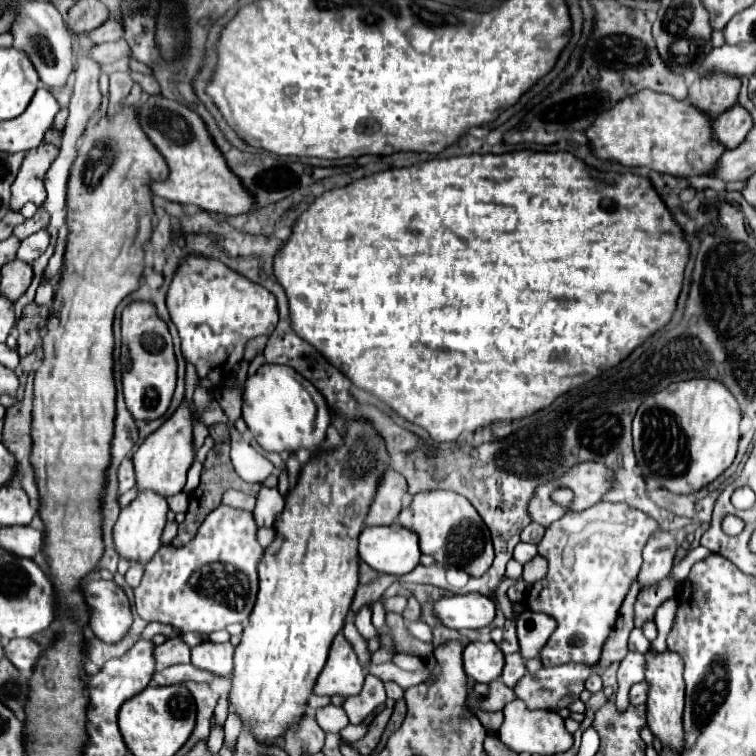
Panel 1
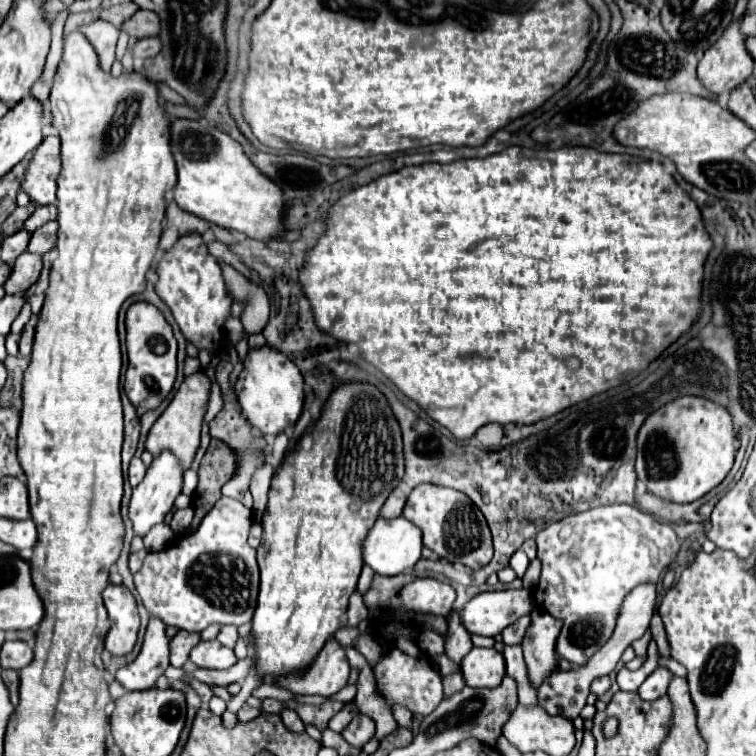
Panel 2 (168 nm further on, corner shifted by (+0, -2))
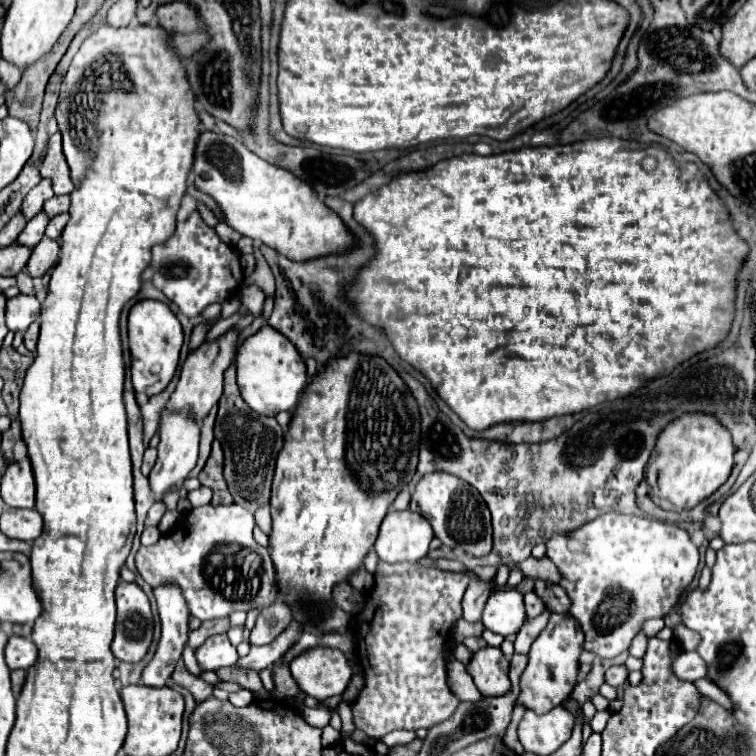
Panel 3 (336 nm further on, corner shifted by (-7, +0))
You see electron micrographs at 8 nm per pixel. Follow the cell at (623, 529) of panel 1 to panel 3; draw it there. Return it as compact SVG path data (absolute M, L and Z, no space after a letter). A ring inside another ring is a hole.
M606 512L570 532L556 532L546 542L546 556L560 570L560 586L570 596L570 614L578 620L584 632L582 648L598 658L616 658L628 650L632 638L640 632L644 620L666 616L678 602L680 594L692 582L698 568L698 548L692 544L686 530L656 520L650 516Z

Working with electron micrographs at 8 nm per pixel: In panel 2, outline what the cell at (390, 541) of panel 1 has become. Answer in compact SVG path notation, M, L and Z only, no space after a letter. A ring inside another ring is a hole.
M399 516L393 520L385 520L379 518L375 522L375 526L369 530L369 536L365 540L365 552L363 552L363 560L365 564L369 564L377 574L383 576L395 576L395 574L403 574L403 572L411 572L415 562L421 558L421 530L409 522L407 518Z

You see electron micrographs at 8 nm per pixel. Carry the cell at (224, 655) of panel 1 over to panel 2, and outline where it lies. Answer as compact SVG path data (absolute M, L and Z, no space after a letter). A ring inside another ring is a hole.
M207 640L207 642L199 642L193 650L191 650L191 662L197 664L199 668L229 668L237 662L235 654L231 648L225 648L223 644L219 644L219 640Z

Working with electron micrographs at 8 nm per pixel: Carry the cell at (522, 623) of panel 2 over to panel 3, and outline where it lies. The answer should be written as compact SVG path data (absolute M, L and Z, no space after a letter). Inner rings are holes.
M534 592L524 594L524 602L526 602L526 620L532 620L544 612L544 602Z

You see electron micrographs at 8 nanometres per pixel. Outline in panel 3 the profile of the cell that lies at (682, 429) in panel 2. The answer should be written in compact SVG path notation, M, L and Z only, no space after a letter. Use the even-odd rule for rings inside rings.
M682 414L660 430L656 448L646 466L650 498L664 510L686 510L714 494L730 476L734 466L732 434L712 414Z

